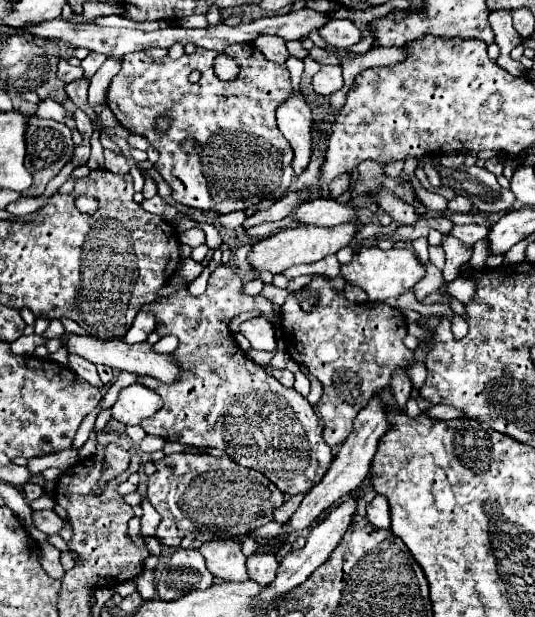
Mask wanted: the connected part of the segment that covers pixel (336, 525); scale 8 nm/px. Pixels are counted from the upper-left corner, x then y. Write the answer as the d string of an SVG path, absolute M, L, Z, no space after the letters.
M367 475L367 477L361 481L361 485L359 485L355 491L349 493L347 501L343 501L341 505L337 505L337 507L335 507L335 509L333 509L333 511L331 511L319 525L315 525L315 527L309 531L309 535L307 535L307 543L305 543L303 549L299 549L299 551L291 551L291 553L287 553L287 555L283 557L275 581L271 583L271 587L269 587L267 591L263 591L263 593L259 595L261 601L269 601L269 599L273 599L273 597L279 597L279 595L289 593L291 589L295 589L297 585L301 585L301 583L303 583L303 581L305 581L305 579L307 579L319 565L323 565L323 563L329 559L329 555L333 553L333 549L337 547L337 543L343 539L343 535L347 533L347 529L351 527L353 515L355 515L355 511L357 511L357 501L359 501L359 497L361 497L369 487L371 487L371 475Z

